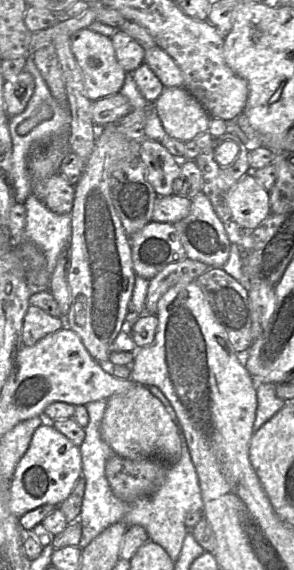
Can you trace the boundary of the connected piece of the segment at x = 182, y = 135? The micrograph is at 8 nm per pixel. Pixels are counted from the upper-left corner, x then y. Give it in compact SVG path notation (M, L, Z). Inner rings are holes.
M166 87L153 104L167 135L182 142L208 132L212 117L184 87Z

